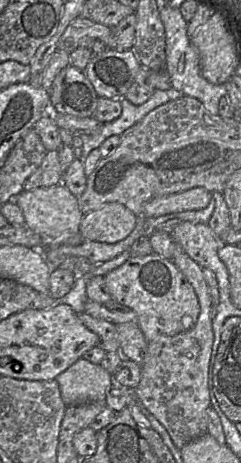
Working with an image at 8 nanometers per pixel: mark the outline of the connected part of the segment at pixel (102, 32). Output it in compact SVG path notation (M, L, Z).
M79 16L65 28L57 49L70 53L78 47L91 48L95 40L102 41L108 49L114 49L112 28Z

